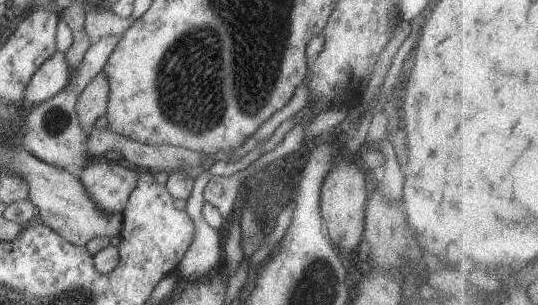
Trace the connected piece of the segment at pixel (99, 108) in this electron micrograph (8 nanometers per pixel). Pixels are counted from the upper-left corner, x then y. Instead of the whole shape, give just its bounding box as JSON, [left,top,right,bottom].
[76,72,109,133]

